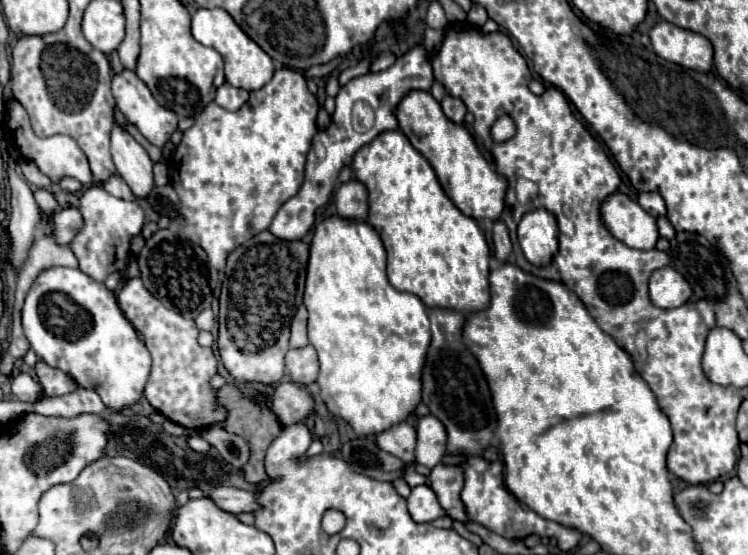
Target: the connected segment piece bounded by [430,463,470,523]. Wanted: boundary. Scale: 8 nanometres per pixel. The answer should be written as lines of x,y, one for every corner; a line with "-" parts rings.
438,463
430,471
430,483
432,483
436,497
442,501
440,505
448,513
448,517
462,521
462,523
470,521
466,507
462,505
462,499
460,499
460,491
464,485
462,467
448,467
448,465

